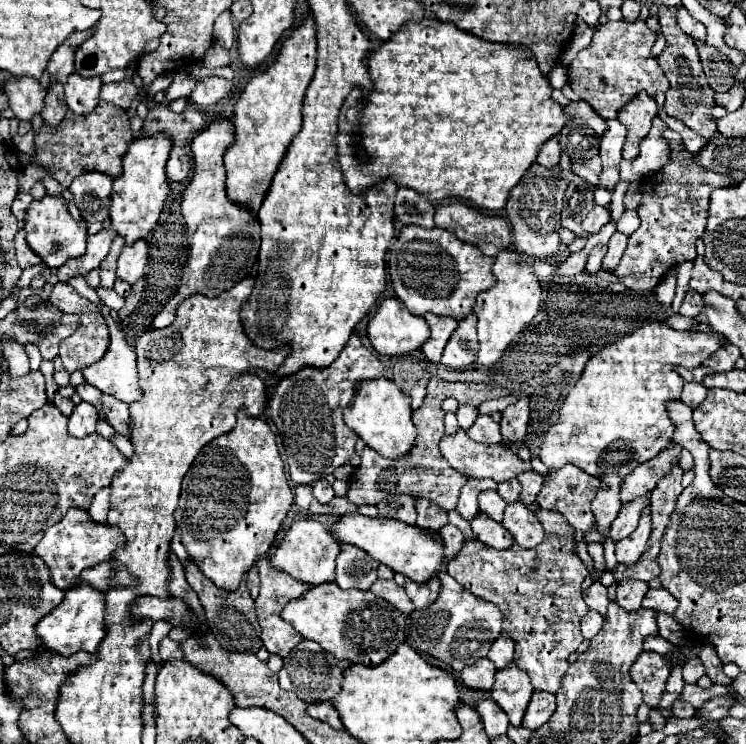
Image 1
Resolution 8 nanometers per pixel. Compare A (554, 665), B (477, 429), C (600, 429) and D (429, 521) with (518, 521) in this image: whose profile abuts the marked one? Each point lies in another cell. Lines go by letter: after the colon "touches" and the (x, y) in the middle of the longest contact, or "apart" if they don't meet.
A: touches (543, 538)
B: apart
C: apart
D: apart

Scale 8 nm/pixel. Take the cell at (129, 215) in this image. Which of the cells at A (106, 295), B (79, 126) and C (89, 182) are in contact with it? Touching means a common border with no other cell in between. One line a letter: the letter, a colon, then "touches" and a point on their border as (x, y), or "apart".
A: apart
B: touches (122, 159)
C: touches (110, 200)

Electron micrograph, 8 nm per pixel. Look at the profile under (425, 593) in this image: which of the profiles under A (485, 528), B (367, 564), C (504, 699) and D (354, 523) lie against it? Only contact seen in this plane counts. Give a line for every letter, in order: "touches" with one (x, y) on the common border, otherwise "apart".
A: apart
B: apart
C: apart
D: touches (419, 582)

